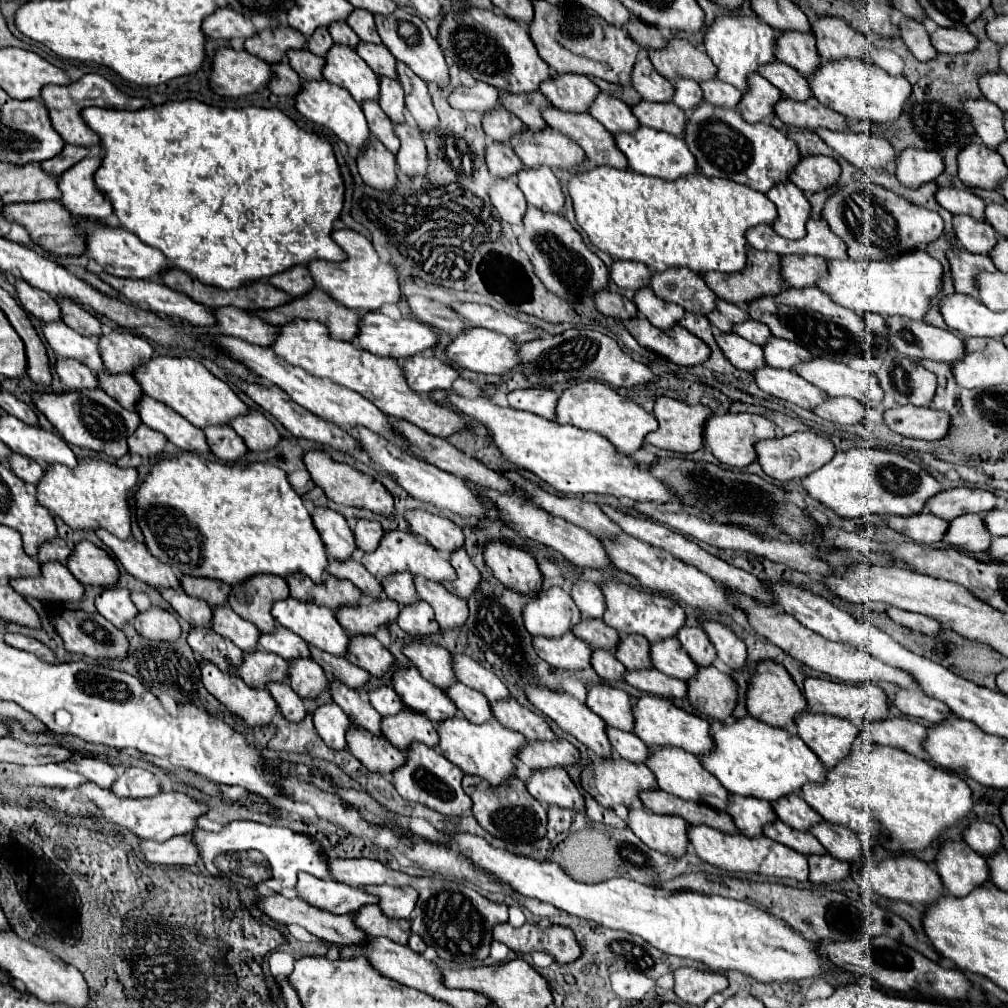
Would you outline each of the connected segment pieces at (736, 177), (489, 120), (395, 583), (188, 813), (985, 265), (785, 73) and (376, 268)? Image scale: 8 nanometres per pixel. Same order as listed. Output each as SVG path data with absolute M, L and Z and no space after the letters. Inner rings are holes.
M698 103L686 113L684 143L706 177L724 177L766 193L776 183L788 181L788 171L798 163L800 151L792 139L770 123L746 123L736 109Z
M504 107L490 109L482 117L482 129L492 141L506 141L510 135L514 135L522 127L524 123L518 117L514 117L514 113L506 111Z
M394 573L386 579L382 579L384 593L398 601L400 605L408 605L410 601L418 601L418 593L414 593L414 583L410 573Z
M86 783L78 789L64 789L64 791L54 791L54 789L32 789L32 795L46 805L64 811L68 815L94 815L100 821L108 821L112 825L120 825L136 833L140 839L154 839L154 841L166 841L170 837L182 835L182 833L192 833L192 829L198 829L196 821L208 813L208 805L202 801L196 801L184 793L160 793L148 799L128 799L128 797L118 797L110 789L102 789L100 785Z
M948 249L950 275L954 279L954 287L960 293L976 293L974 289L974 273L978 271L994 271L994 263L988 255L970 255L966 249Z
M774 61L774 63L766 63L762 67L758 67L758 73L768 79L774 87L780 89L782 95L794 99L794 101L804 101L810 95L810 87L806 85L804 75L800 75L798 71L794 71L790 65Z
M342 229L342 231L334 231L332 237L344 249L348 259L342 261L342 263L312 261L308 265L308 269L310 269L310 273L314 273L316 287L320 287L322 291L330 293L334 297L334 301L338 301L340 305L350 307L350 309L376 311L376 309L380 309L386 303L396 305L400 301L400 297L402 297L396 265L394 263L384 263L378 257L374 245L364 235L360 235L356 231Z

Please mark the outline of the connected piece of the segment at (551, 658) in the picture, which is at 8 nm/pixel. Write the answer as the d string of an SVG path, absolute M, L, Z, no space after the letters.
M564 633L562 637L532 637L532 647L546 663L558 669L588 669L590 667L590 645L578 639L574 633Z

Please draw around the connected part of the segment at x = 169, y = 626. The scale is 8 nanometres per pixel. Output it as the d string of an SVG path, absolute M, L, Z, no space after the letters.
M150 607L134 617L136 631L154 641L174 641L180 637L180 625L172 613L160 607Z

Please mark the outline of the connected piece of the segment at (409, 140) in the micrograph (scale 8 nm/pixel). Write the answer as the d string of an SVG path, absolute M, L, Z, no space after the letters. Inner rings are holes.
M394 123L394 131L400 139L400 149L396 153L398 169L408 177L424 175L428 157L420 129L414 123Z

